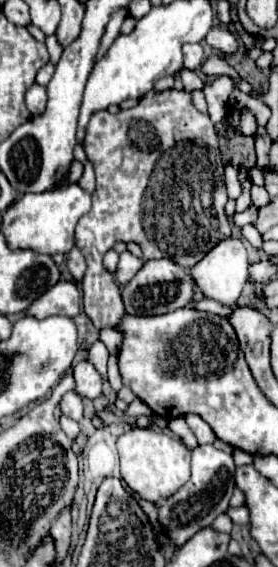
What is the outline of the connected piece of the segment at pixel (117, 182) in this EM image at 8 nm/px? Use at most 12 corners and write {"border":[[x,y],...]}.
{"border":[[189,92],[95,112],[75,228],[85,314],[125,310],[103,256],[193,268],[231,236],[219,138]]}

